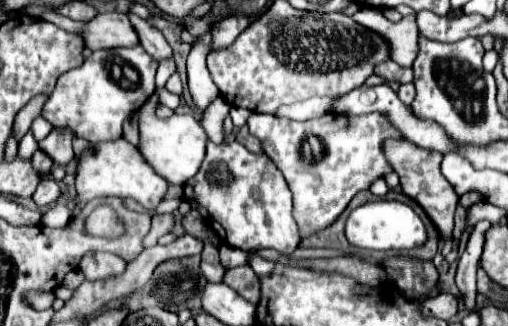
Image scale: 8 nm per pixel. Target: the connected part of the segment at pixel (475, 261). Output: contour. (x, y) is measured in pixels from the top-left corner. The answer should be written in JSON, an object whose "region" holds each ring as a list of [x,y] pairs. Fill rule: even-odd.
{"region":[[[487,220],[479,221],[471,235],[469,235],[469,243],[465,253],[459,257],[459,265],[457,265],[457,287],[463,295],[463,303],[467,309],[475,309],[475,297],[477,297],[477,289],[475,289],[475,273],[479,267],[479,257],[483,251],[483,235],[485,231],[491,227],[491,223]]]}

